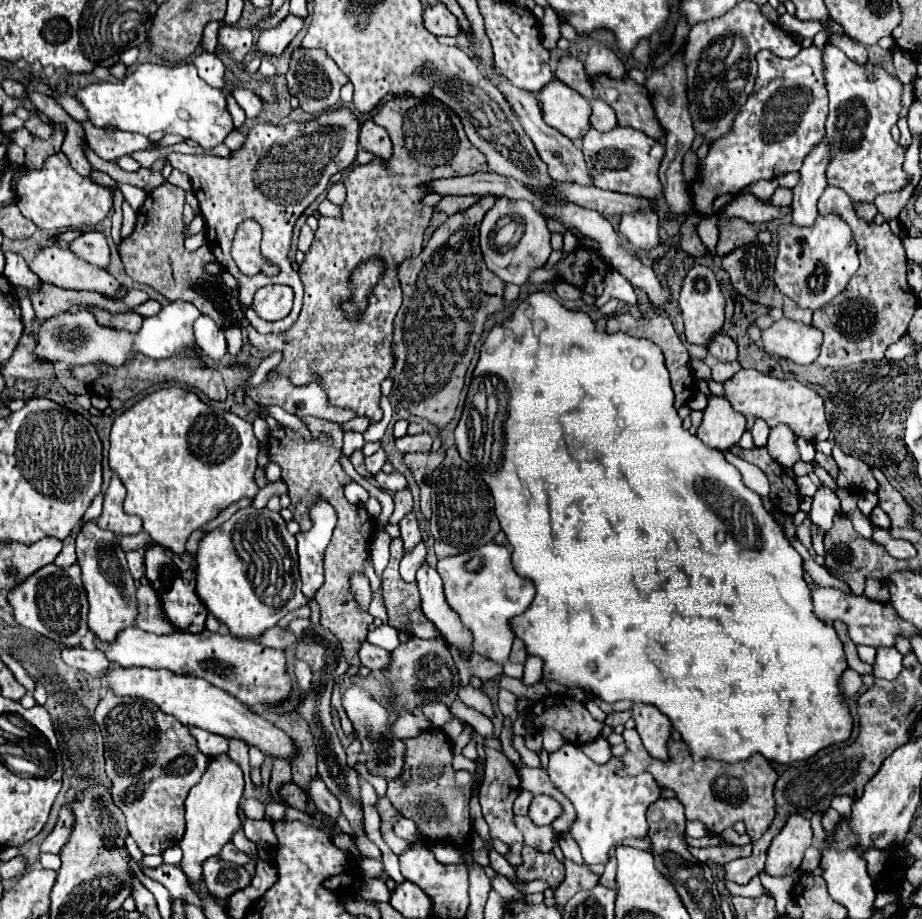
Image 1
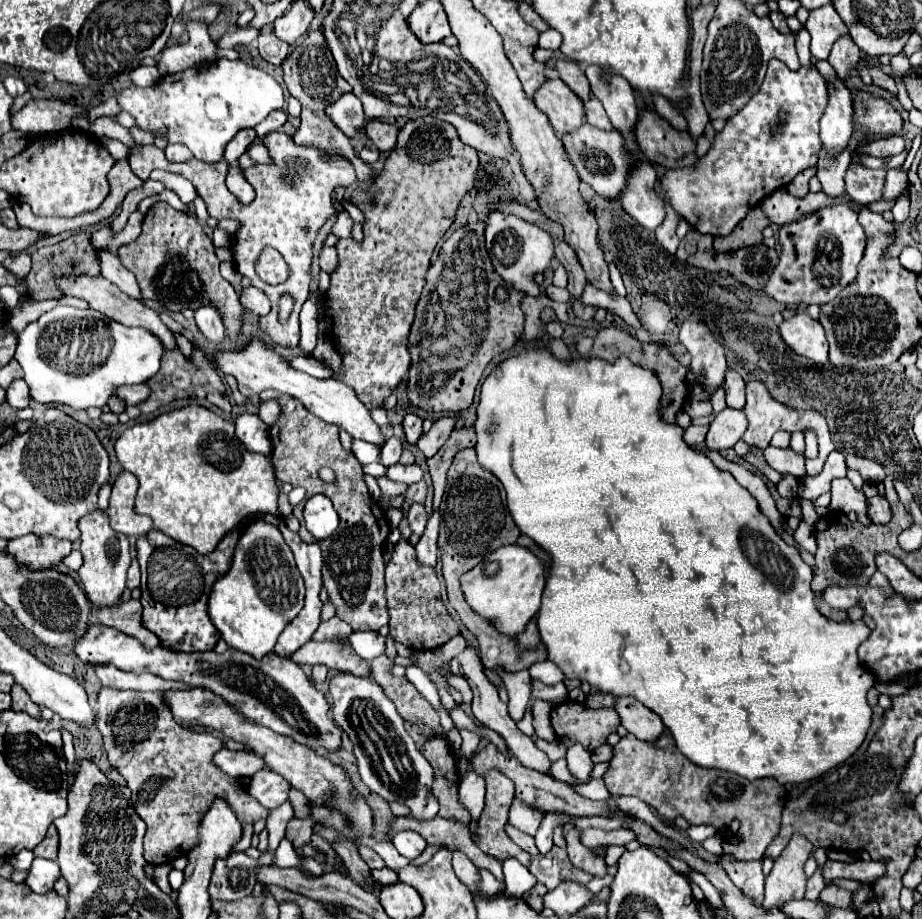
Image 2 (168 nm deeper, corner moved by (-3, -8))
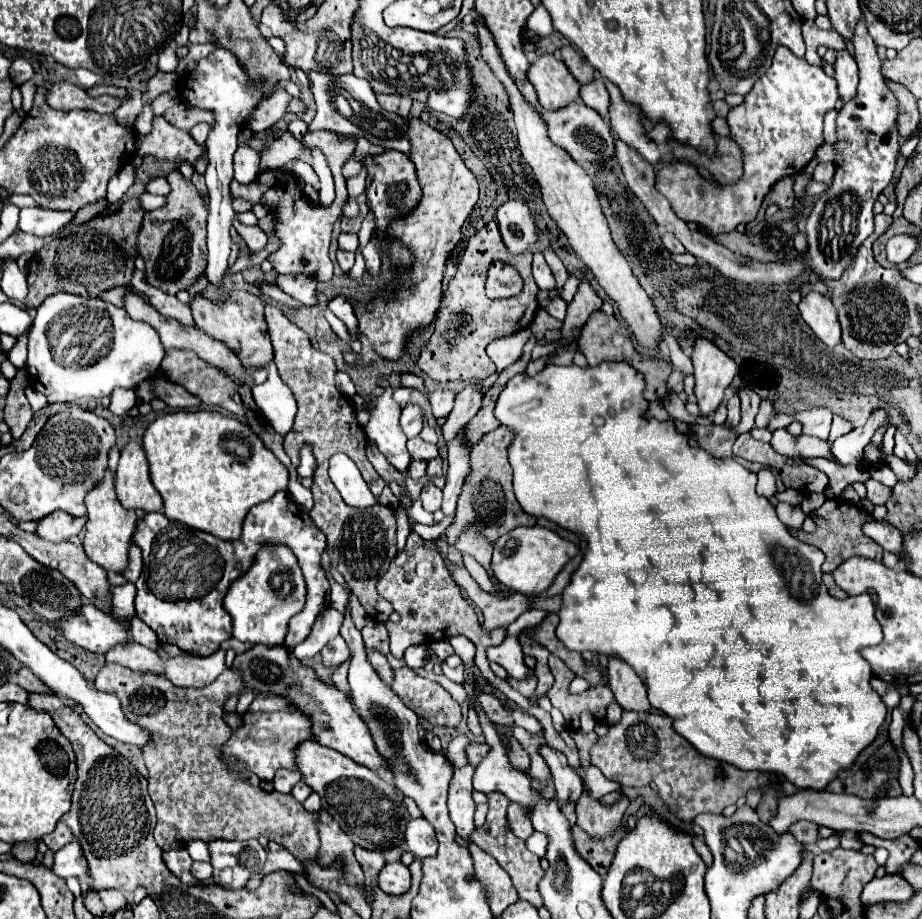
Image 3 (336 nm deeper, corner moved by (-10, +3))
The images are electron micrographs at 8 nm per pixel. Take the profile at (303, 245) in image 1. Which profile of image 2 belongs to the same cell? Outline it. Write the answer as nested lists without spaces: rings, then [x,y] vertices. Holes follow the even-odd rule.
[[[324,247],[320,253],[320,269],[326,273],[332,273],[336,271],[336,263],[338,263],[336,247]]]

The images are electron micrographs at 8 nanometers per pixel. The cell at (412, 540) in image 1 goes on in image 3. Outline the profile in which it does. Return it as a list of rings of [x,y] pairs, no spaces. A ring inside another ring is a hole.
[[[427,484],[421,490],[421,502],[423,502],[423,508],[427,512],[439,510],[439,506],[441,506],[441,490],[437,486],[433,486],[433,484]]]

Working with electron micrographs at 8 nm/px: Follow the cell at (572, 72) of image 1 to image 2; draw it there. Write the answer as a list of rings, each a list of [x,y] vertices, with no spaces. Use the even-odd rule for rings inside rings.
[[[558,61],[556,63],[556,71],[560,73],[560,79],[582,99],[588,101],[590,99],[590,83],[582,71],[582,67],[574,61]]]

